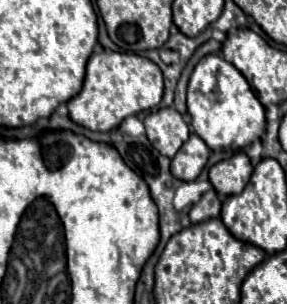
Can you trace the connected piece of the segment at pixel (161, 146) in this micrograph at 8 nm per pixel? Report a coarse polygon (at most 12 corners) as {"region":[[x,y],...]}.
{"region":[[177,109],[145,117],[147,139],[173,157],[189,137]]}

